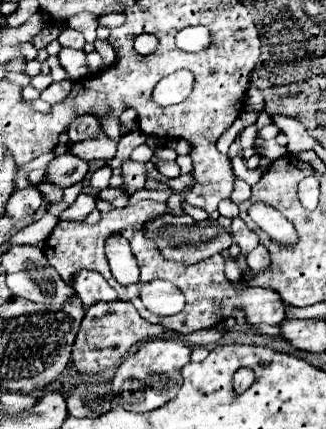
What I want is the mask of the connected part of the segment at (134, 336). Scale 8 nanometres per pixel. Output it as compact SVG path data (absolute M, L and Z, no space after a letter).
M99 301L99 303L91 305L83 317L81 329L79 329L75 345L73 345L73 367L79 373L95 375L115 363L121 363L125 359L125 353L133 345L137 345L141 341L149 341L149 339L157 339L157 337L173 337L173 335L175 335L173 331L167 331L161 325L153 325L153 323L145 321L131 303Z

